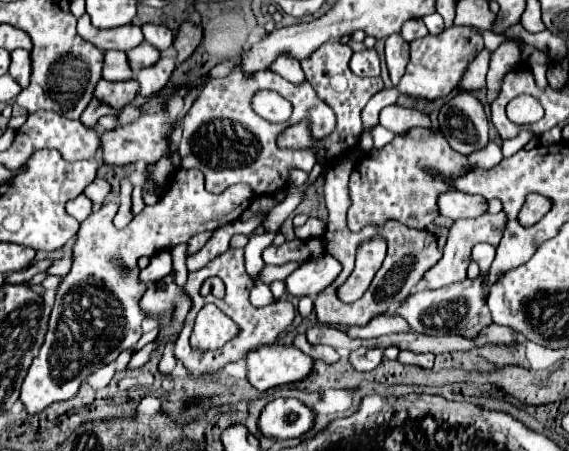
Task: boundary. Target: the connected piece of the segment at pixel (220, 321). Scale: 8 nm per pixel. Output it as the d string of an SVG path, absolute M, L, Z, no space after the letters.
M207 303L195 319L191 333L191 345L197 349L217 349L237 335L235 323L213 303Z

